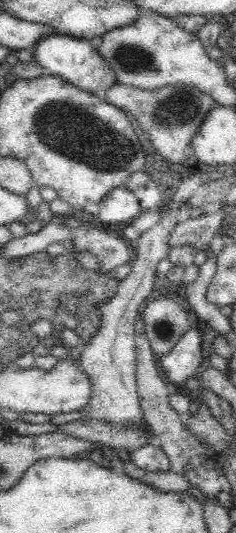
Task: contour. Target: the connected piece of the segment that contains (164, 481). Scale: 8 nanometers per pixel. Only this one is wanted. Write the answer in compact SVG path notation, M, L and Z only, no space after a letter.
M130 459L122 462L121 471L126 473L126 475L164 493L190 491L190 482L182 477L182 475L172 472L172 470L159 472L144 471L136 467L134 462Z

